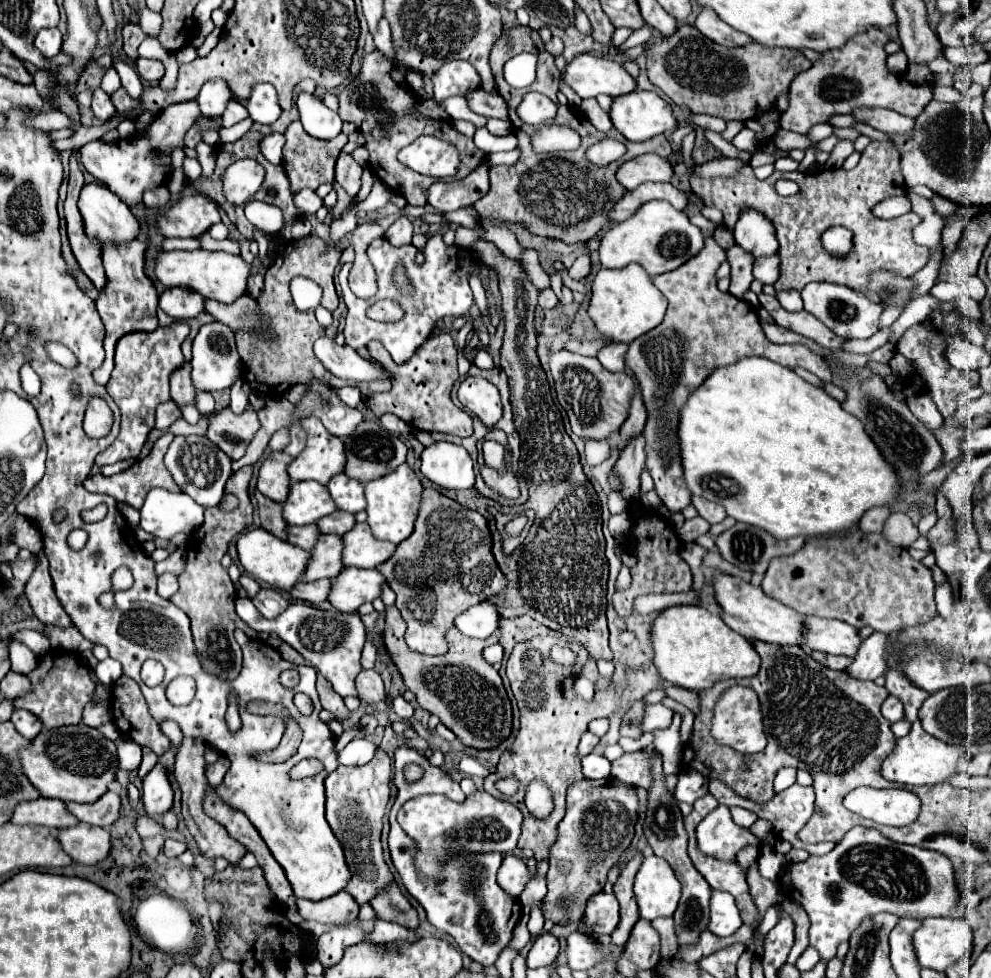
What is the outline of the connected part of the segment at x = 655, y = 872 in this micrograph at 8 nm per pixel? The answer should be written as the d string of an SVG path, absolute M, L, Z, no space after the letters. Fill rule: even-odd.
M649 855L635 877L635 895L643 919L653 921L657 917L673 917L681 897L681 883L667 861Z

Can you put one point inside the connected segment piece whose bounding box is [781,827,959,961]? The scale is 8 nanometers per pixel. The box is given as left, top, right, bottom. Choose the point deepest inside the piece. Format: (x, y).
(866, 873)

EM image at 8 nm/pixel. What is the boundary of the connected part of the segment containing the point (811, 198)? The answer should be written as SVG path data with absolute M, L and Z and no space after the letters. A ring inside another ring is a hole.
M871 141L861 153L861 161L857 163L857 167L851 171L845 169L823 169L819 173L775 171L771 177L759 181L753 175L751 165L745 165L733 177L727 179L721 177L705 179L693 171L691 189L695 195L703 197L705 205L717 207L723 213L725 225L729 229L733 229L737 215L747 207L755 207L757 211L765 213L771 219L777 231L781 257L781 277L775 283L775 291L787 289L801 291L811 281L827 281L835 285L845 285L859 293L869 293L867 273L871 273L873 269L883 267L899 271L903 275L913 275L929 261L929 249L917 245L911 235L913 227L921 223L921 217L917 213L907 213L891 221L871 217L873 205L877 205L887 197L903 195L907 191L899 167L899 153L881 141ZM779 179L797 181L801 193L793 197L781 197L775 191L775 183ZM833 225L843 225L849 231L853 231L853 247L845 257L833 257L821 245L823 231Z

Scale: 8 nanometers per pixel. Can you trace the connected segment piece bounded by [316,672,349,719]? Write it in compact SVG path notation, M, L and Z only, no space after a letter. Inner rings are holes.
M317 672L316 688L319 691L319 697L321 697L321 703L327 711L331 711L335 715L335 719L345 719L349 717L349 709L345 707L341 695L337 695L331 687L331 683L327 683L327 679L323 679L323 676Z

